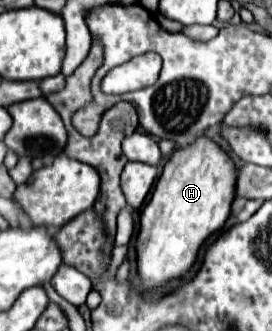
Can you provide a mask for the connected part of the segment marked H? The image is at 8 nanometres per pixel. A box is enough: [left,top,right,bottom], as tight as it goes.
[136,134,236,290]

